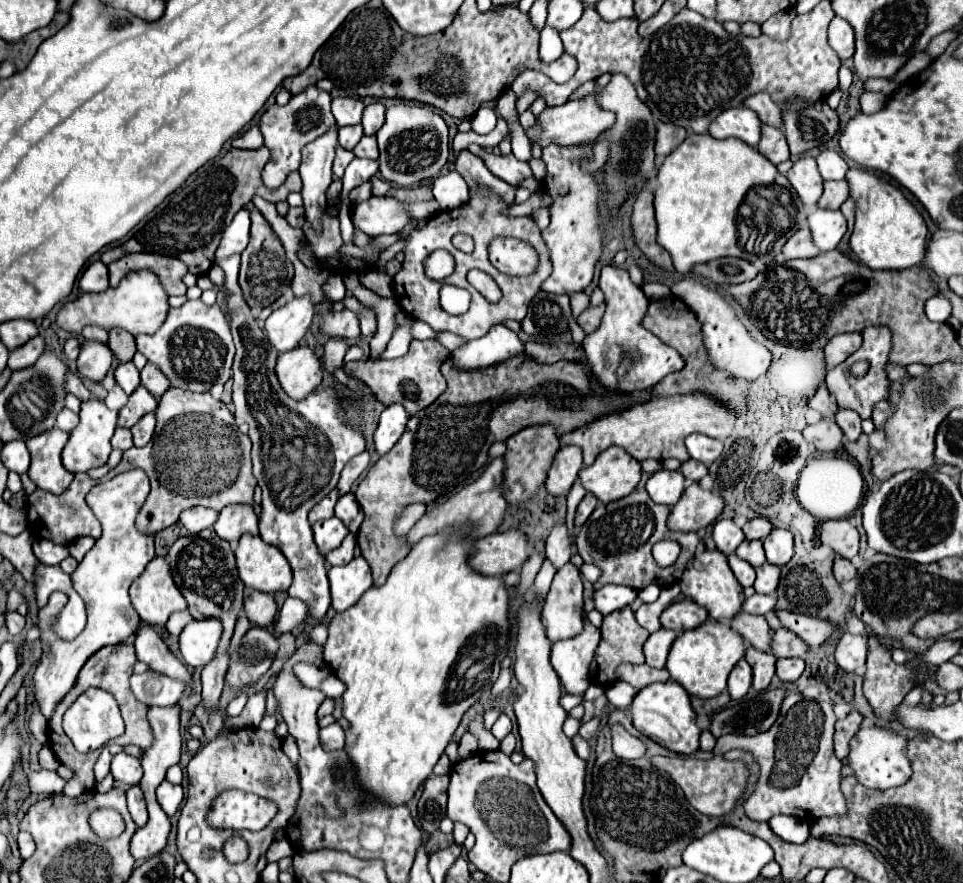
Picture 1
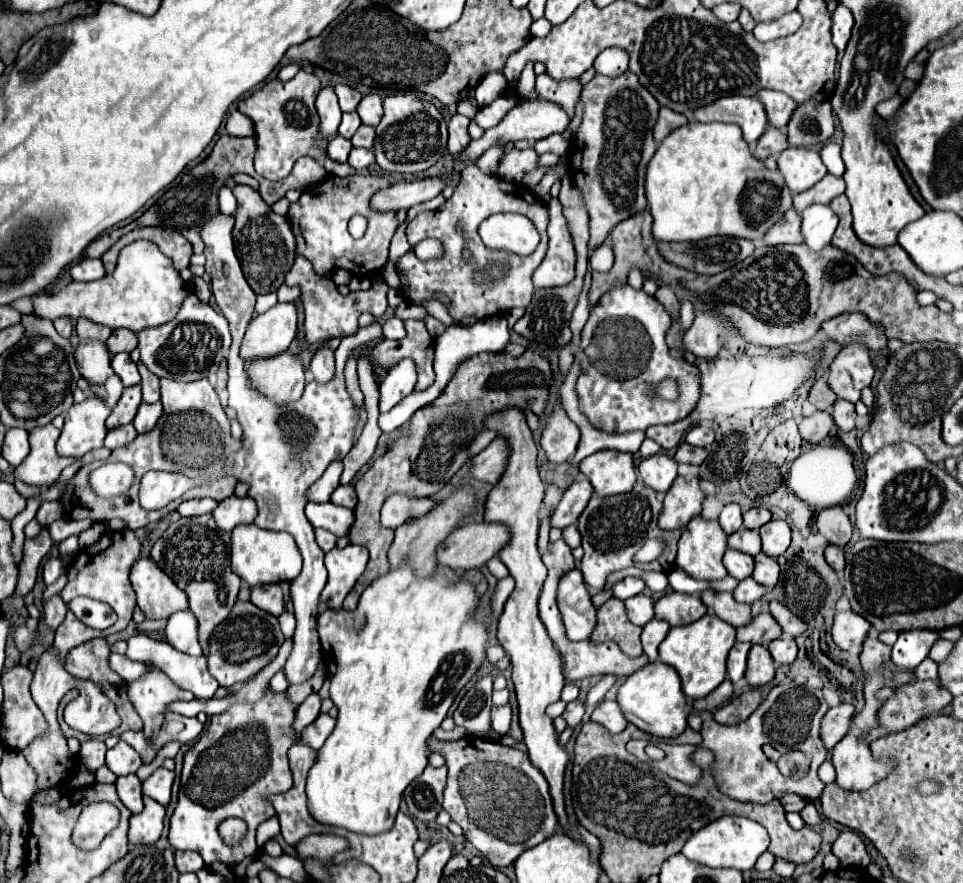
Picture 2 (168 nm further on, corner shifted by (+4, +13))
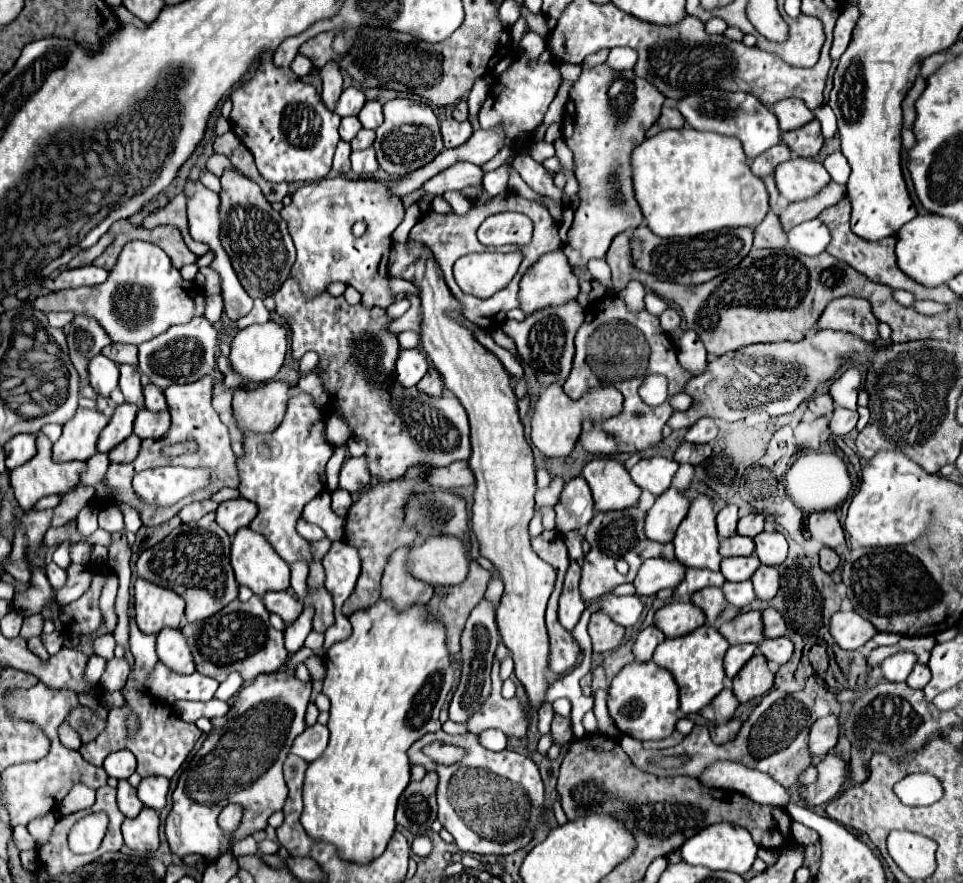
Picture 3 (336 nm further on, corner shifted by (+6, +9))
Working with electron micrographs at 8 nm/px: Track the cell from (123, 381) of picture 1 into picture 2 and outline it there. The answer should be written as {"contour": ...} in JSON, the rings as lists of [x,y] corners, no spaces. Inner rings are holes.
{"contour":[[[117,353],[117,355],[113,355],[111,367],[113,367],[113,371],[121,377],[121,381],[123,381],[125,387],[137,385],[139,379],[141,379],[141,375],[139,375],[139,371],[137,371],[137,365],[131,361],[129,353]]]}

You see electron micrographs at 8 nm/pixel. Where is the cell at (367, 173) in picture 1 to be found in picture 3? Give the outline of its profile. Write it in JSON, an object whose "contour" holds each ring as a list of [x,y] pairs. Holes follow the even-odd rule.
{"contour":[[[373,147],[363,149],[363,151],[353,151],[351,153],[351,163],[353,163],[353,171],[357,175],[369,175],[369,173],[375,173],[379,169]]]}

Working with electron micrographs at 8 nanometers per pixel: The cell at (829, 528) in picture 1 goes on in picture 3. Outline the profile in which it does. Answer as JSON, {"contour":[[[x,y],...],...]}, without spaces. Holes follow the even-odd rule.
{"contour":[[[817,511],[807,517],[807,531],[813,535],[813,539],[821,541],[825,547],[837,549],[845,545],[843,527],[835,515],[835,511]]]}

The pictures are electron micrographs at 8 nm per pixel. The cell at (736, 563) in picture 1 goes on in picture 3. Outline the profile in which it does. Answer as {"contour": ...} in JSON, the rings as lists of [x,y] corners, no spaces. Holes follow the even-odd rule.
{"contour":[[[727,557],[721,561],[721,573],[727,581],[747,581],[759,567],[759,559],[751,557]]]}

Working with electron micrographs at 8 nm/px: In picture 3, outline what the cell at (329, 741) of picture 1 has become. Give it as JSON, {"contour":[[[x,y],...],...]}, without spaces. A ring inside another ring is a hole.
{"contour":[[[315,723],[313,727],[307,727],[301,735],[295,737],[289,753],[293,753],[293,755],[301,757],[303,761],[311,763],[317,757],[321,757],[321,753],[325,751],[327,739],[329,739],[327,727],[321,725],[321,723]]]}

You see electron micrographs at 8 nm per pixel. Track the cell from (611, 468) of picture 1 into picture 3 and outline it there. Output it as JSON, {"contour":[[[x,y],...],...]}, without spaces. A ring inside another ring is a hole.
{"contour":[[[599,457],[585,465],[583,477],[593,493],[597,511],[619,511],[637,505],[641,489],[631,483],[623,463]]]}

